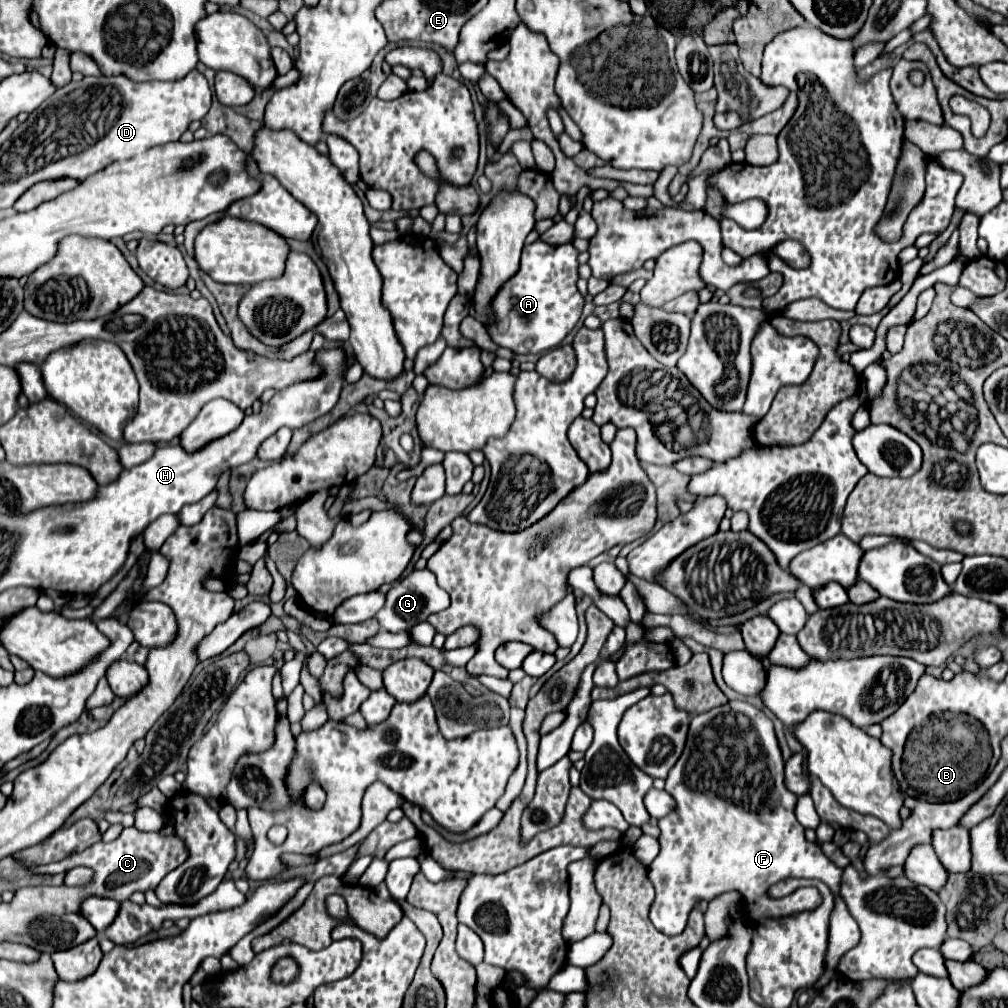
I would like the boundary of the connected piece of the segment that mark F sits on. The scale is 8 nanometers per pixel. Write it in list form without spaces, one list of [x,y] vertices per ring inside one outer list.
[[[739,700],[727,702],[725,706],[713,708],[705,714],[693,716],[685,750],[679,762],[671,768],[665,780],[665,786],[667,786],[665,790],[675,798],[677,806],[673,814],[667,814],[657,824],[661,830],[659,834],[661,850],[649,866],[649,880],[653,882],[655,894],[657,894],[649,910],[649,918],[653,926],[667,936],[677,936],[685,930],[689,912],[701,900],[711,902],[713,898],[729,890],[737,890],[741,894],[741,902],[743,902],[741,910],[743,910],[743,916],[749,916],[747,918],[749,922],[745,922],[749,926],[757,926],[761,918],[785,918],[797,912],[811,911],[822,901],[815,887],[799,888],[781,899],[769,898],[767,890],[771,884],[777,884],[779,880],[785,880],[785,878],[817,878],[829,884],[835,896],[835,908],[829,920],[829,946],[825,952],[825,966],[831,972],[835,972],[837,958],[841,958],[845,950],[851,950],[859,942],[861,934],[857,930],[857,922],[853,922],[839,894],[843,868],[833,866],[833,862],[829,862],[829,858],[821,854],[821,848],[805,838],[803,834],[805,828],[795,818],[797,796],[789,792],[785,786],[783,758],[777,746],[771,720],[755,706],[747,702],[739,702]]]

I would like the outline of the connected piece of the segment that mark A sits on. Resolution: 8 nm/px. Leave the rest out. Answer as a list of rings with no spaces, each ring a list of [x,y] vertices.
[[[541,240],[523,248],[521,270],[493,300],[495,322],[487,330],[497,346],[509,348],[515,354],[541,354],[555,348],[573,330],[585,304],[575,286],[579,278],[577,254],[573,244],[549,246]]]

